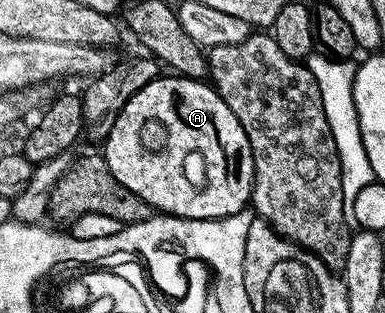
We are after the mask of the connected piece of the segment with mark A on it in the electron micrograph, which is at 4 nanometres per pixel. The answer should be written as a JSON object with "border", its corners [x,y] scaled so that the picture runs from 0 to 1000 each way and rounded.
{"border":[[[423,236],[387,262],[387,275],[356,288],[356,300],[325,326],[294,415],[278,431],[273,470],[278,527],[294,569],[416,681],[483,703],[571,703],[644,661],[652,597],[662,591],[647,441],[605,351],[595,351],[556,278],[527,256]]]}

